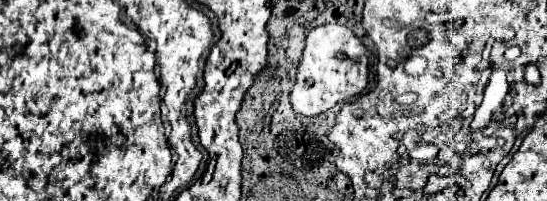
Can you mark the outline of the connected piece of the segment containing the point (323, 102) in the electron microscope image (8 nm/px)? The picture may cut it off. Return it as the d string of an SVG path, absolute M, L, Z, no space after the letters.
M320 25L306 37L306 47L298 65L296 83L290 91L292 107L298 115L316 117L340 101L358 95L368 83L368 57L360 39L344 25Z

